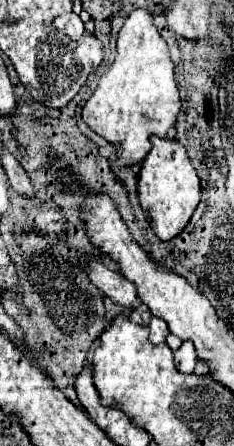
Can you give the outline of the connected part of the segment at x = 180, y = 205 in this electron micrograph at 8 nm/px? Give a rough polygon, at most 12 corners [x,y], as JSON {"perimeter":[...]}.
{"perimeter":[[151,136],[137,192],[151,228],[173,240],[199,200],[177,140]]}

